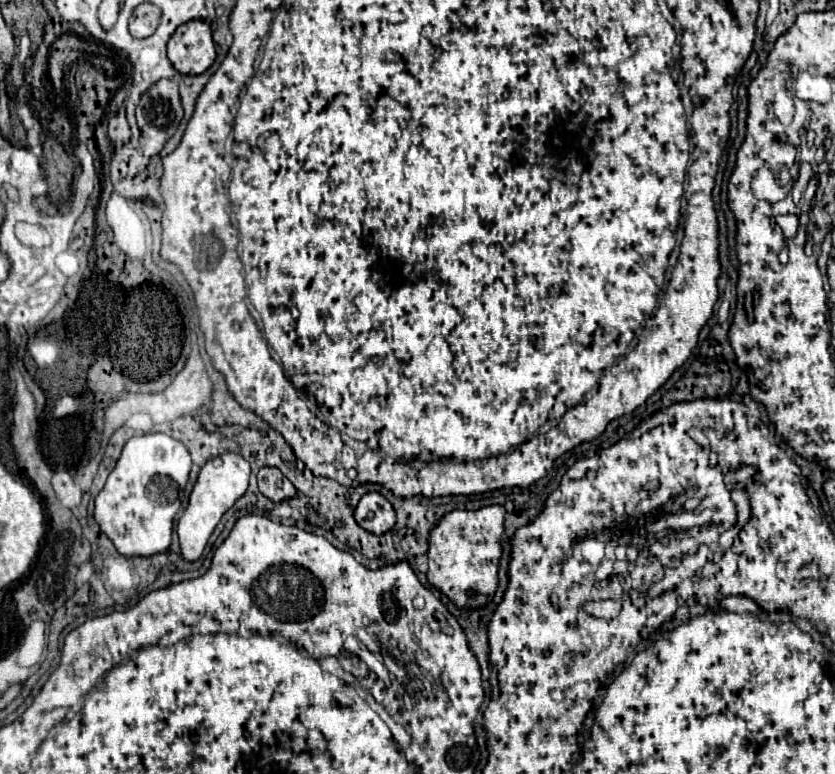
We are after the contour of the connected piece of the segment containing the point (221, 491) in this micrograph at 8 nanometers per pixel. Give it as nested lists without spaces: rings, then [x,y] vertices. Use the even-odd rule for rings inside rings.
[[[233,452],[217,456],[201,468],[199,478],[193,486],[193,492],[189,496],[189,506],[183,512],[183,516],[179,518],[179,526],[177,526],[181,552],[187,560],[193,562],[193,560],[201,558],[201,554],[207,546],[207,540],[213,534],[215,526],[219,524],[221,516],[235,504],[235,500],[239,500],[247,492],[249,474],[251,474],[249,462],[241,454],[233,454]]]

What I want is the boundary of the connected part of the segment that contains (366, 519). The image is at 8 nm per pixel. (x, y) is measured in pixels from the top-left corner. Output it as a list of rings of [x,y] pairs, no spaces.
[[[369,492],[359,500],[359,504],[355,508],[355,520],[367,532],[381,536],[395,526],[397,518],[395,518],[395,510],[387,498],[383,498],[377,492]]]

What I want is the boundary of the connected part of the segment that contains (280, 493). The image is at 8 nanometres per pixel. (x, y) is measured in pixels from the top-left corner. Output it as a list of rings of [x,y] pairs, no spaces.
[[[261,468],[257,474],[257,482],[259,482],[261,494],[273,502],[291,500],[297,496],[295,486],[287,476],[283,476],[279,468]]]

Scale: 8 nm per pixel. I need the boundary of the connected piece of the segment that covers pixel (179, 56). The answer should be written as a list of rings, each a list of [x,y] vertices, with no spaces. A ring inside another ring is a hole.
[[[203,20],[181,24],[167,44],[167,58],[179,74],[201,74],[215,60],[211,28]]]

